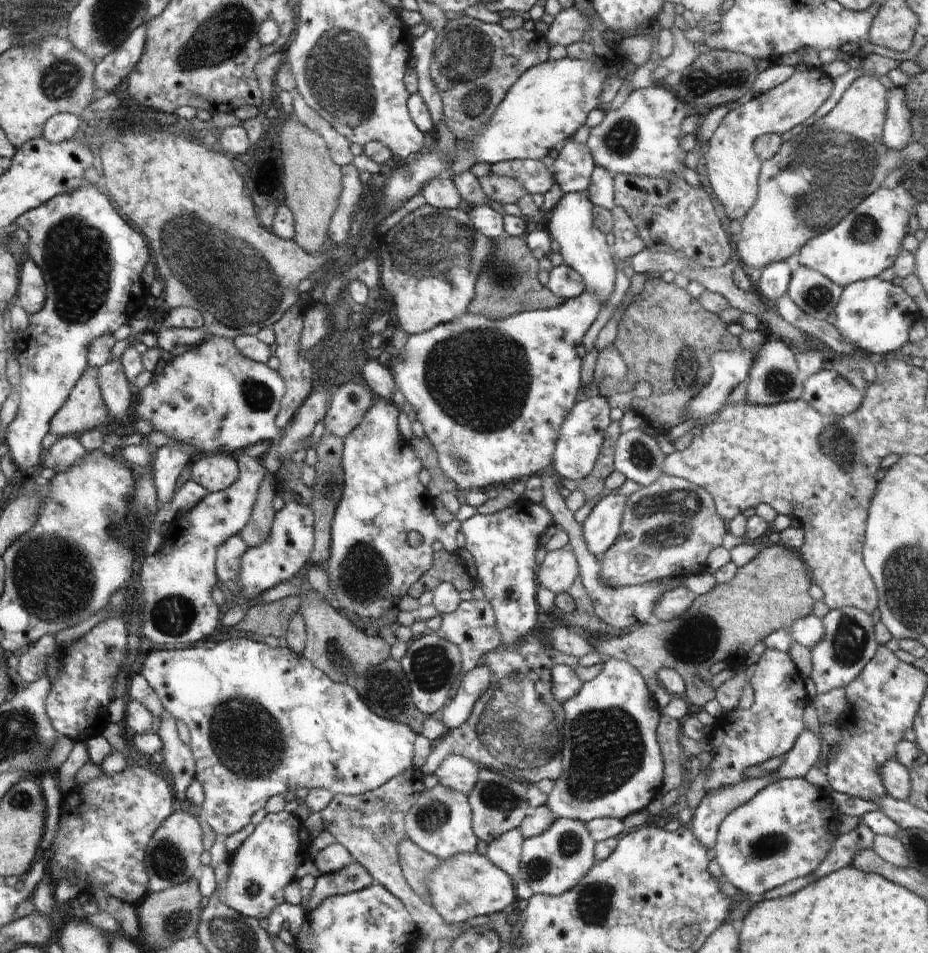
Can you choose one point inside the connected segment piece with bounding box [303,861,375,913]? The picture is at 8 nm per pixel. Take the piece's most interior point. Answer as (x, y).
(354, 877)

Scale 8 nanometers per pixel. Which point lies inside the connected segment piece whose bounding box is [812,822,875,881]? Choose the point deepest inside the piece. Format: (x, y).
(861, 837)

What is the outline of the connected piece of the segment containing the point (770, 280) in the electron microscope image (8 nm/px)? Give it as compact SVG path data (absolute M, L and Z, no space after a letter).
M786 259L770 262L761 271L762 275L758 280L759 296L764 302L775 307L782 295L786 294L793 271Z

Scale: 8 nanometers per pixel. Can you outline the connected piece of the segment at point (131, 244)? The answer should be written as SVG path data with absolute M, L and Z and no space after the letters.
M87 182L85 186L82 186L80 190L74 193L60 194L58 197L53 198L50 202L46 202L42 206L23 214L19 218L18 224L23 227L29 234L29 248L30 258L34 259L43 268L44 276L48 282L48 300L47 305L36 314L29 314L29 326L25 330L27 333L32 332L32 334L26 336L20 336L20 342L18 346L15 346L16 352L14 353L20 364L22 365L22 382L20 386L21 396L21 407L16 416L16 420L9 426L6 437L6 442L10 445L11 454L17 468L21 468L24 472L36 468L43 464L43 455L45 454L45 449L42 444L44 444L44 438L51 433L51 424L53 418L64 408L64 405L71 400L72 393L74 392L76 386L80 381L83 380L84 374L87 370L91 368L91 348L95 344L96 340L101 336L107 334L114 334L118 328L129 324L130 320L142 310L142 307L146 305L146 300L151 296L149 291L149 285L144 282L144 270L146 270L146 265L150 262L154 262L154 254L150 252L150 242L143 232L138 232L130 222L126 222L118 210L114 208L112 204L112 198L107 191L97 188L93 184Z

